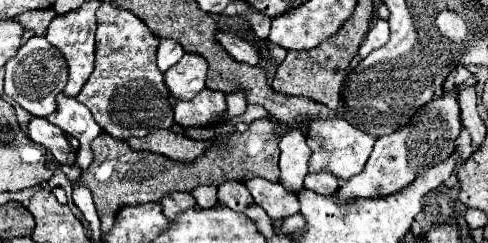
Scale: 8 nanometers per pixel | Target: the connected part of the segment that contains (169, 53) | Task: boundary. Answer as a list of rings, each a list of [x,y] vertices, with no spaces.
[[[170,38],[160,40],[160,44],[158,44],[158,68],[162,72],[166,72],[170,66],[174,66],[182,56],[184,56],[184,50],[176,40],[170,40]]]

